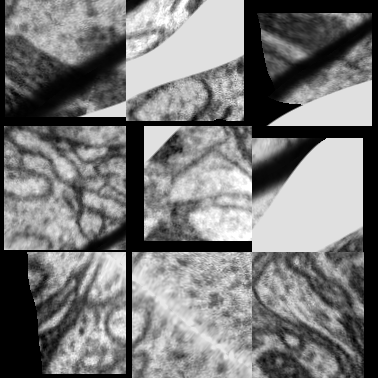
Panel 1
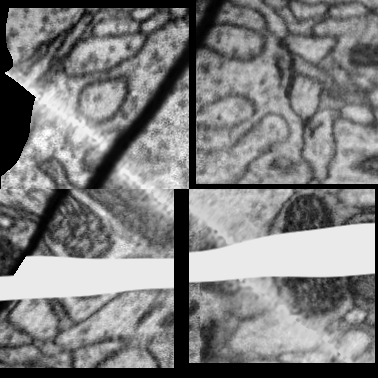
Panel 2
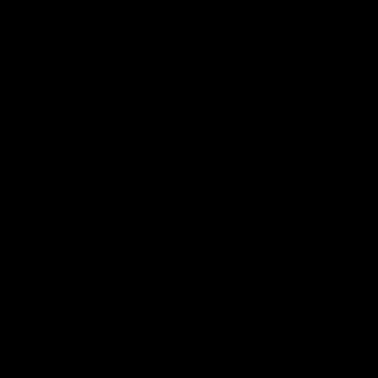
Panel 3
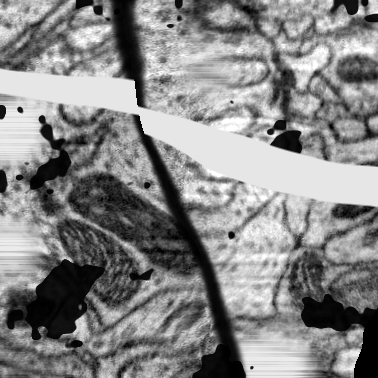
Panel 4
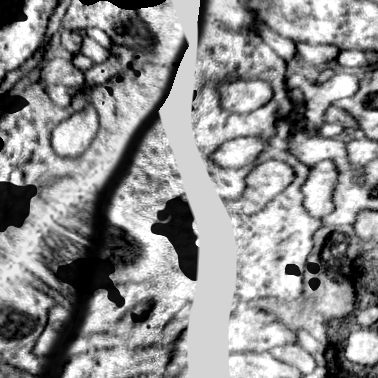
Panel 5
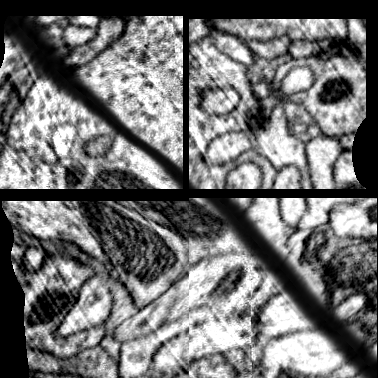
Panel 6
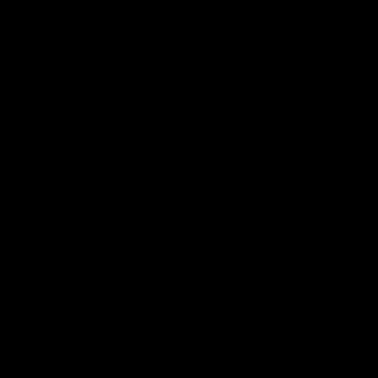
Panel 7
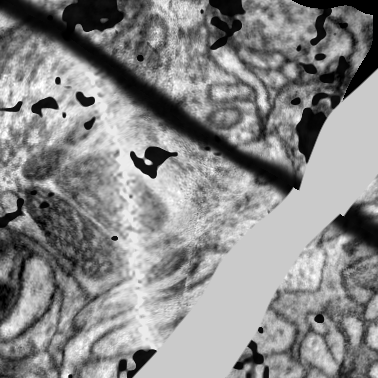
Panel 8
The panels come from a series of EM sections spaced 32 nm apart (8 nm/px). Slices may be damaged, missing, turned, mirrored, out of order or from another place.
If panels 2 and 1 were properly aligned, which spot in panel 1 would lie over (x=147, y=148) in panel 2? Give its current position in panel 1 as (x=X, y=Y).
(x=101, y=26)

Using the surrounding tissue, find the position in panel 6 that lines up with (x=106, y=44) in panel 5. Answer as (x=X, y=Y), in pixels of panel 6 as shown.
(x=95, y=24)

